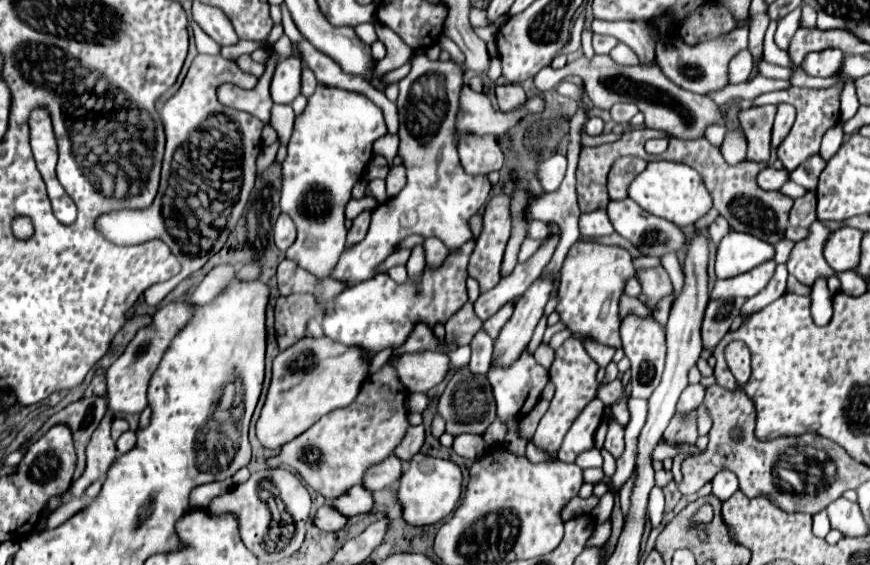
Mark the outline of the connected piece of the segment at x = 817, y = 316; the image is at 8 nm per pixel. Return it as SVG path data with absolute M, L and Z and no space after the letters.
M818 277L816 285L812 285L812 317L814 323L824 327L832 319L832 295L826 285L826 277Z

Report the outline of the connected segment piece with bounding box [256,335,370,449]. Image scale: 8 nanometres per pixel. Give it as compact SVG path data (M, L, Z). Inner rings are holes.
M318 337L310 341L298 341L274 359L272 383L266 395L266 403L256 423L256 437L266 449L278 449L284 443L302 435L322 415L350 405L362 381L368 377L368 361L360 349L340 345L332 339ZM310 359L310 363L306 363Z

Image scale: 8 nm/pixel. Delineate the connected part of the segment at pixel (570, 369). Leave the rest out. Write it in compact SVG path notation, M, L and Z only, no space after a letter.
M566 339L556 349L556 359L554 359L554 363L550 367L550 379L556 385L556 395L550 401L550 407L548 407L546 415L540 419L538 429L536 429L534 437L532 437L534 445L538 449L542 449L544 453L548 453L552 457L552 461L558 459L560 443L562 443L568 427L572 425L572 421L580 413L580 409L584 409L584 405L588 405L588 401L592 401L596 397L596 389L598 389L596 371L598 371L596 361L584 351L584 347L582 347L582 343L578 339Z

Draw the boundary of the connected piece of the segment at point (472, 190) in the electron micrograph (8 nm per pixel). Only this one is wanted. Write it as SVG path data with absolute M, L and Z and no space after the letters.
M416 53L410 59L410 63L412 63L412 71L408 73L408 77L404 77L398 83L400 85L400 95L398 95L400 151L398 155L404 159L408 183L394 199L384 201L372 211L372 223L364 241L360 241L360 245L354 245L352 249L346 249L340 255L340 261L332 271L332 277L338 281L344 281L346 285L356 285L360 281L366 281L368 277L374 277L374 267L382 263L390 253L394 253L396 243L406 235L412 235L412 233L422 237L434 235L442 239L448 249L456 249L466 241L472 241L474 235L470 231L468 221L486 203L490 193L490 181L486 177L472 177L464 173L458 159L456 145L452 145L452 121L456 121L456 93L460 93L460 85L464 81L464 69L454 61L430 61L426 53Z

